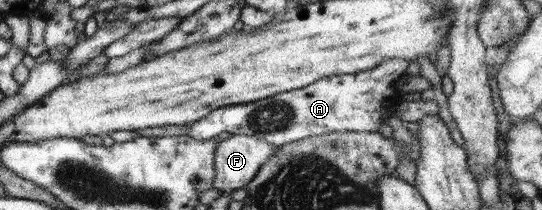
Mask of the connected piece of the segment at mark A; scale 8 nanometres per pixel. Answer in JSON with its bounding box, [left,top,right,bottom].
[186,59,409,147]

